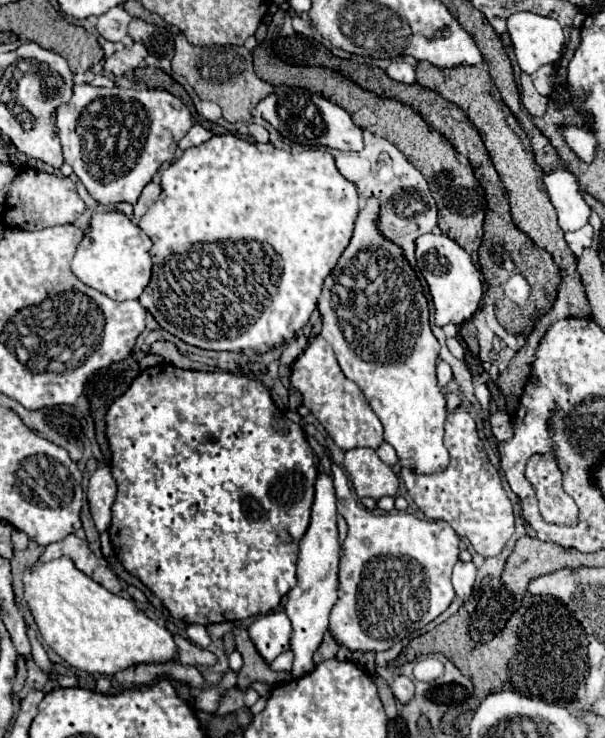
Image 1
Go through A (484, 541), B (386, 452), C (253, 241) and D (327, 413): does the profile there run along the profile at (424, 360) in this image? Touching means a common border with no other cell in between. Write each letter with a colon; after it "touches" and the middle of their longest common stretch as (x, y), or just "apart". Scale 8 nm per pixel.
A: touches (446, 451)
B: touches (393, 449)
C: touches (340, 256)
D: touches (355, 384)

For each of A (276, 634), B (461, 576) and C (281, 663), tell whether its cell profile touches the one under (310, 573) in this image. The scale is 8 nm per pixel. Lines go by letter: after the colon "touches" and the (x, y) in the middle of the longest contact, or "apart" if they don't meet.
A: touches (291, 625)
B: apart
C: touches (292, 658)

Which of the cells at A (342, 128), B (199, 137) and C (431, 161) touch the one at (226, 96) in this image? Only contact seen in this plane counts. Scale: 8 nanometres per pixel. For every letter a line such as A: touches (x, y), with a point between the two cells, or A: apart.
A: touches (263, 98)
B: apart
C: touches (256, 72)

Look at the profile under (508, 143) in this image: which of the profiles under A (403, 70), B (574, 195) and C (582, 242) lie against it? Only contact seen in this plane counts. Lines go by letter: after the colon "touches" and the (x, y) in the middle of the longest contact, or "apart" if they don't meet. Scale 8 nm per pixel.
A: touches (414, 74)
B: touches (551, 204)
C: touches (569, 246)

